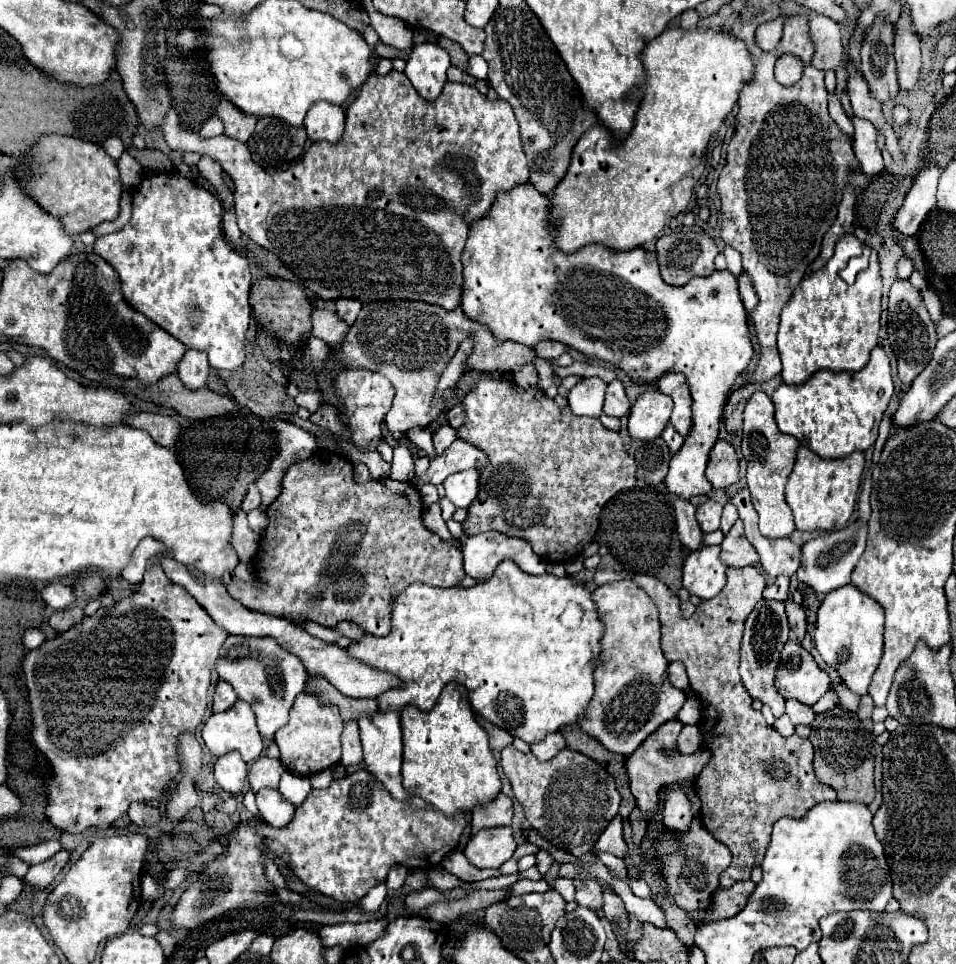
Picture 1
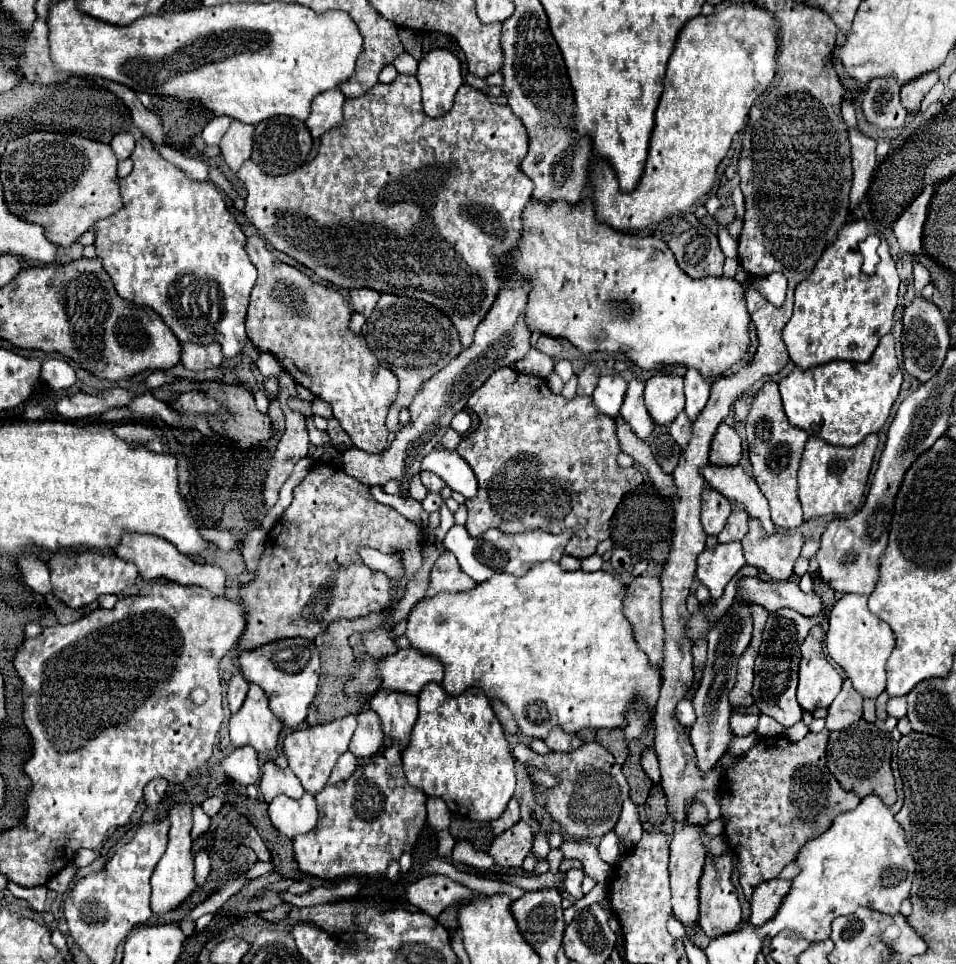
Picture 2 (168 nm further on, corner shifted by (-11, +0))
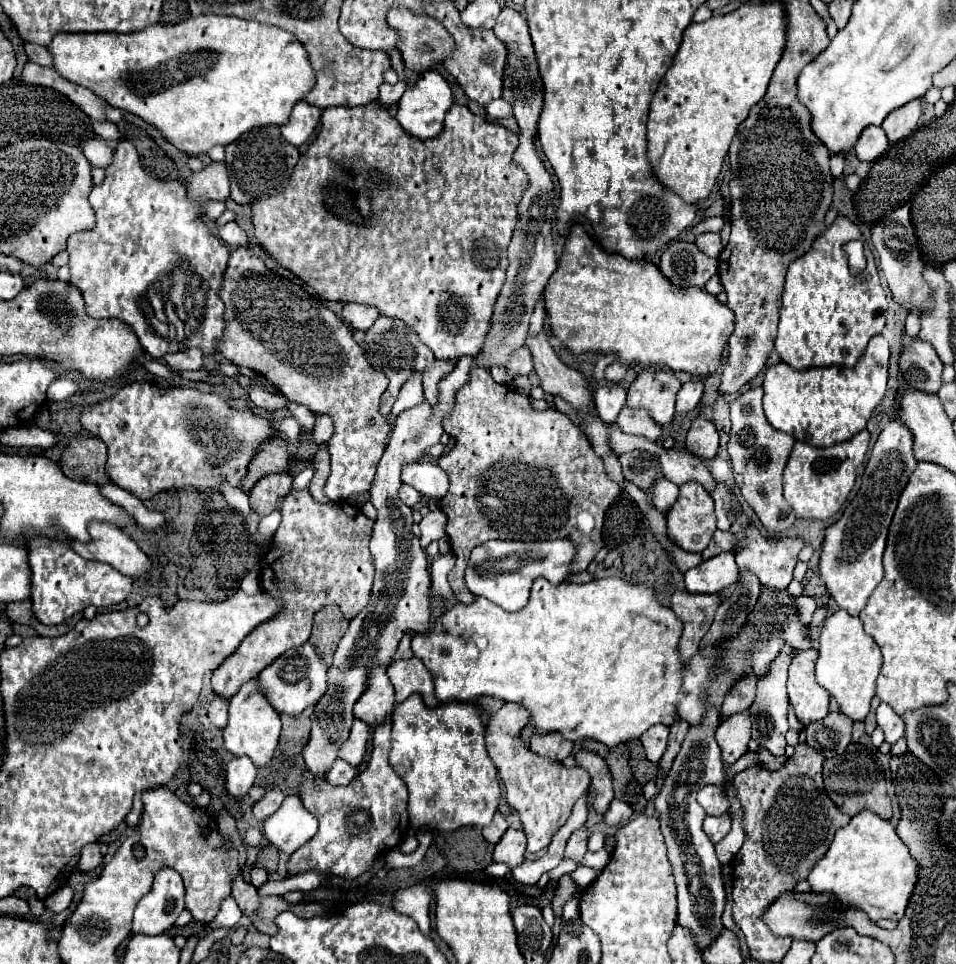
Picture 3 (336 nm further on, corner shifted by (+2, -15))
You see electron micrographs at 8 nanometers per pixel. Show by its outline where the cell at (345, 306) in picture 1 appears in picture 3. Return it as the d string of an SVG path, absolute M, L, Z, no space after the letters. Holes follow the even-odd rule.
M345 303L343 305L343 321L349 323L353 329L367 331L375 319L379 317L379 309L373 305L361 305L361 303Z

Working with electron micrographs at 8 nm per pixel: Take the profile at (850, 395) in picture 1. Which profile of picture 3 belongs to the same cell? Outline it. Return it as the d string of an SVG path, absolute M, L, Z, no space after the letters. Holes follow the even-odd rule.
M883 335L869 341L865 355L855 369L847 367L813 367L795 371L779 363L765 371L763 381L763 409L773 429L793 435L797 441L811 447L831 447L847 441L865 429L875 407L883 401L887 391L887 363L889 345Z

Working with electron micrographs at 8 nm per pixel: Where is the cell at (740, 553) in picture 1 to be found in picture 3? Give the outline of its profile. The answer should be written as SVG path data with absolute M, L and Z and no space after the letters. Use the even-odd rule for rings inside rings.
M747 525L745 527L745 545L735 551L735 563L739 569L745 569L749 573L753 573L763 587L769 589L787 589L787 585L793 579L793 567L797 565L797 553L803 549L803 541L801 539L765 539L761 535L761 531L755 525Z

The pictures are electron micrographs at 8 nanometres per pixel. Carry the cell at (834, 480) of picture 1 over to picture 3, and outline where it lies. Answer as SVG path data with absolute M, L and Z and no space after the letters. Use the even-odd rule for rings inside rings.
M861 431L849 443L829 449L815 449L805 443L795 443L789 463L783 473L783 495L799 519L829 519L847 501L855 479L857 467L863 463L869 447L869 431Z

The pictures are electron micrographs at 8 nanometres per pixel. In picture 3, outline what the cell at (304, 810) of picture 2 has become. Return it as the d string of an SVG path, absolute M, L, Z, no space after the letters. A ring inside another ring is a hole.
M287 797L281 809L265 819L263 833L279 853L291 855L317 833L317 819L303 807L301 799Z

